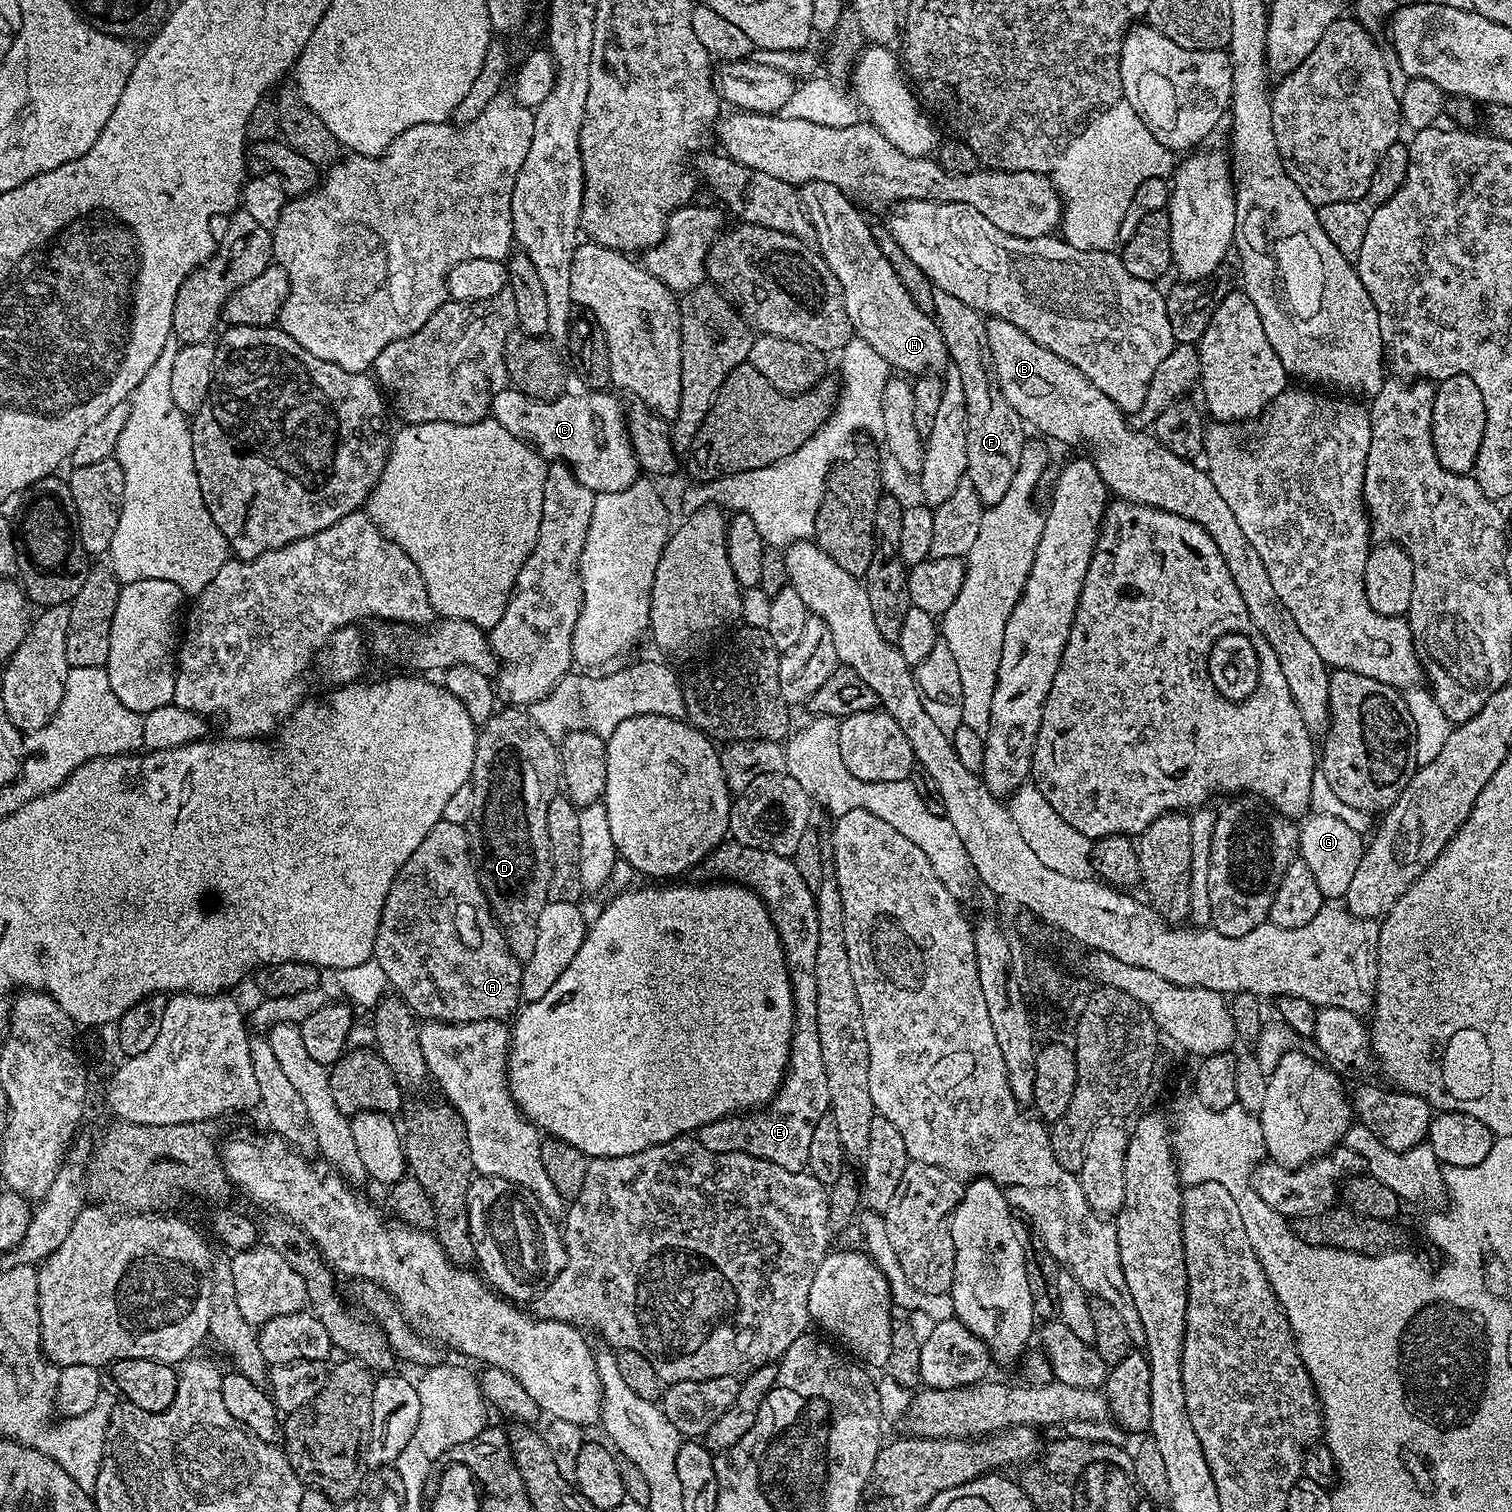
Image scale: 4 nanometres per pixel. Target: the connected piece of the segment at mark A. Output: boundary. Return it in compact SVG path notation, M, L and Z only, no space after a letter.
M439 820L430 834L426 834L422 846L418 846L418 850L406 858L386 894L372 955L378 966L386 970L389 985L400 991L397 992L399 999L406 1001L421 1021L465 1024L504 1020L521 1007L522 962L508 951L504 933L484 895L484 887L480 884L466 839L465 825Z

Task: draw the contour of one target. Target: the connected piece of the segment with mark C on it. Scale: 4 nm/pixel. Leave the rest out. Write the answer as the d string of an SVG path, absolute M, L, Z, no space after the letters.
M511 386L501 387L492 399L491 419L496 420L514 438L527 440L545 461L563 462L590 491L613 492L614 490L626 490L641 475L640 463L632 453L632 443L628 437L628 421L624 415L621 401L615 400L608 390L580 390L577 396L565 394L557 400L531 400L526 394L516 391Z

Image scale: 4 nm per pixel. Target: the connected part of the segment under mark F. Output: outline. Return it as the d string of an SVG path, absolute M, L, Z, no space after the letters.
M937 291L934 298L934 319L946 342L951 367L958 370L958 378L962 378L962 390L966 394L966 479L974 486L974 490L978 490L980 501L985 506L991 506L1002 502L1006 490L1010 490L1010 481L1014 478L1014 470L1018 470L1018 458L1022 458L1022 450L1026 443L1026 424L1016 413L1014 406L1006 402L996 381L994 362L990 358L990 338L986 338L988 325L985 317L966 306L966 302L954 298L954 294Z

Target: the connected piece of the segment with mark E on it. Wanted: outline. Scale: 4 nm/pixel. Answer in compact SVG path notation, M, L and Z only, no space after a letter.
M729 839L712 851L707 860L703 861L702 868L712 875L709 877L717 881L744 885L751 892L755 892L766 906L784 951L784 961L788 964L794 1019L790 1067L784 1073L784 1080L775 1096L759 1110L727 1116L702 1126L698 1129L698 1138L702 1146L706 1146L706 1150L745 1152L774 1162L774 1166L782 1166L782 1170L803 1172L808 1167L810 1138L814 1135L814 1126L818 1126L823 1116L829 1115L830 1098L816 1021L818 998L814 974L818 947L816 898L810 886L806 886L802 874L798 874L798 866L794 866L791 858L774 854L768 848L746 846Z

